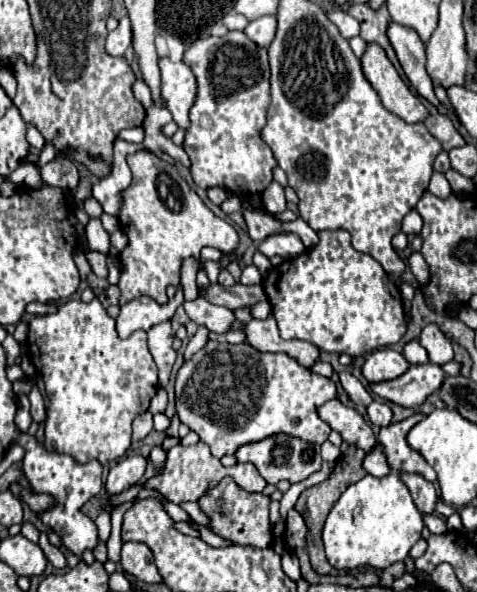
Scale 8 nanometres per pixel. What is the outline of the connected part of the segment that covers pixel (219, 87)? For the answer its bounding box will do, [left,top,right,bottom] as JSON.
[183,30,277,198]

